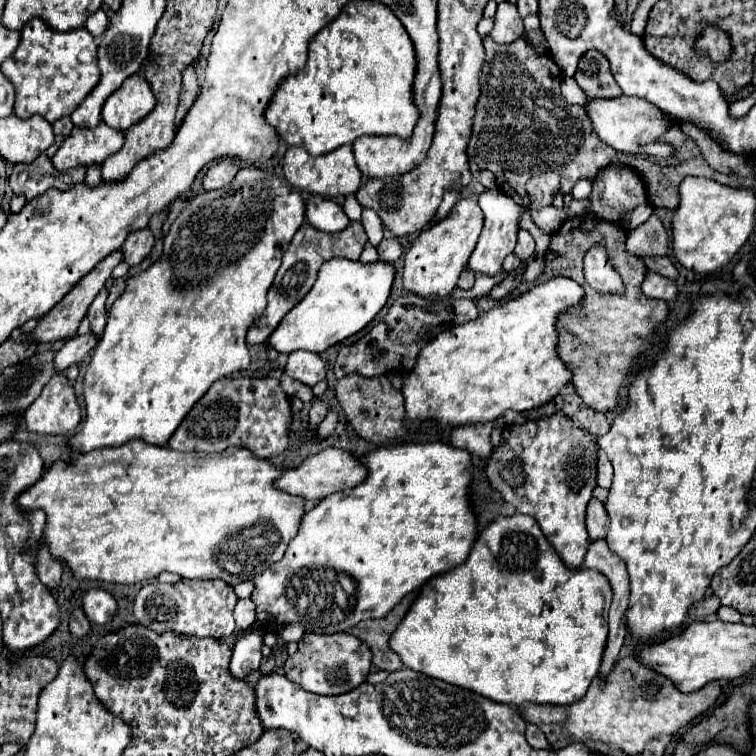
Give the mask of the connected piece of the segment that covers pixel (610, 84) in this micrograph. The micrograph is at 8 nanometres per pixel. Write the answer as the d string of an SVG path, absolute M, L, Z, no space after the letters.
M590 50L580 58L574 78L588 98L616 98L622 94L610 74L608 60L596 50Z

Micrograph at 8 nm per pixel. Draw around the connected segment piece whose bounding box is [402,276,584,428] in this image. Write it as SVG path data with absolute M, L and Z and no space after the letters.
M556 276L544 284L534 286L526 294L508 300L504 306L496 306L484 312L472 322L440 332L422 348L414 372L404 376L402 396L406 402L406 424L414 428L428 418L436 420L442 428L452 428L460 424L490 422L500 418L506 410L524 412L550 402L562 388L572 384L572 370L568 370L564 360L556 354L556 322L560 314L564 314L564 310L578 308L582 300L584 288L578 282Z

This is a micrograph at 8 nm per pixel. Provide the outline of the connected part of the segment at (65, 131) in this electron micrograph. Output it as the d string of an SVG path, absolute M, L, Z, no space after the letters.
M62 116L62 118L58 118L56 122L54 122L54 134L56 134L56 140L54 140L54 144L46 150L48 152L48 156L52 156L58 148L60 148L60 144L62 144L62 140L70 134L70 130L72 130L72 120L70 120L70 116Z

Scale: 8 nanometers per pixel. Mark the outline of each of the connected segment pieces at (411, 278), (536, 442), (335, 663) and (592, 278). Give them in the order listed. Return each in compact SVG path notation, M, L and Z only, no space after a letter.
M460 200L454 204L450 214L422 230L420 236L412 242L406 258L404 258L404 290L430 298L436 296L440 300L450 300L452 292L458 288L458 278L462 270L468 266L468 258L478 242L482 230L482 210L472 200Z
M554 414L548 418L540 418L536 422L504 426L502 442L492 452L486 464L486 476L492 482L492 486L502 492L502 498L508 504L512 504L516 512L536 518L544 536L548 538L548 542L554 546L554 550L560 554L562 562L568 568L582 566L584 554L590 544L584 516L586 504L592 498L592 490L596 486L596 450L598 446L594 444L594 438L586 430L578 428L568 416Z
M338 632L330 636L304 634L304 638L298 642L296 654L292 654L286 660L284 674L288 680L300 684L308 692L334 696L360 686L366 680L370 666L372 666L372 652L354 634L348 632Z
M604 244L592 246L584 256L584 276L588 284L600 292L608 294L624 292L624 282L618 270L612 266L608 252L604 250Z

